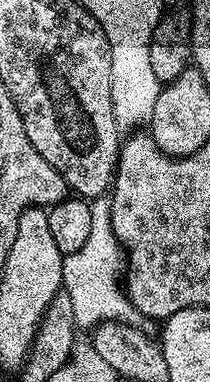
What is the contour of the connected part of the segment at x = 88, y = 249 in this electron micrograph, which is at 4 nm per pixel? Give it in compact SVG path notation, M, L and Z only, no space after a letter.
M98 198L91 203L91 234L87 237L87 243L75 250L75 254L65 257L63 262L61 283L64 292L71 298L78 329L93 330L109 320L129 322L134 319L133 304L123 287L124 270L125 250L111 226L109 200Z

